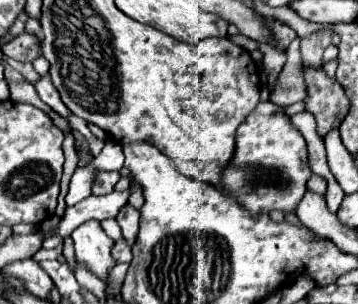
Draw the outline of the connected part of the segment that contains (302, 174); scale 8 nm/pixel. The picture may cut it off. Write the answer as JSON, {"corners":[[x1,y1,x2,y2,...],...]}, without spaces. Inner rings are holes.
{"corners":[[260,102,252,116,248,116,236,136,236,154,224,170,226,196,236,198,252,212,268,214,278,208,282,212,294,212,296,204,306,192,306,180,312,174,308,166,308,152,302,134,294,128,282,108,272,102]]}

